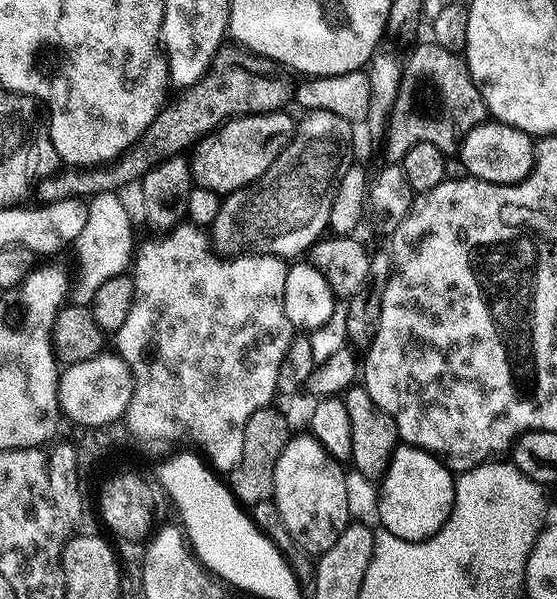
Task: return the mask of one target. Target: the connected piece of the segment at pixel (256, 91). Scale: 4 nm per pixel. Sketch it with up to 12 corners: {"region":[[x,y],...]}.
{"region":[[222,45],[112,166],[40,180],[41,203],[136,184],[226,120],[291,99],[258,56]]}

